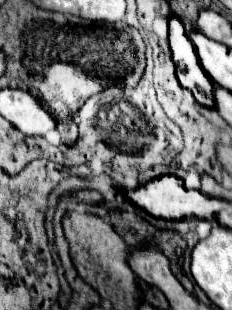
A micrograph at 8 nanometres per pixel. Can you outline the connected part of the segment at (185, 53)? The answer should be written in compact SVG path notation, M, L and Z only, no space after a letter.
M177 18L169 20L169 44L173 50L173 62L177 66L177 78L181 86L187 88L199 104L215 110L213 82L203 70L199 56L195 52L195 46L191 44L185 28L181 28L181 22Z

